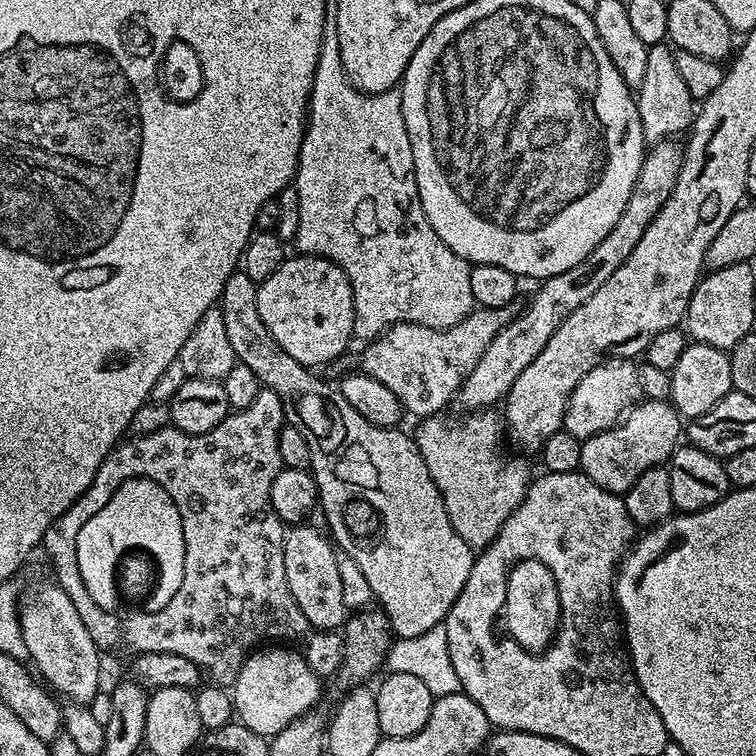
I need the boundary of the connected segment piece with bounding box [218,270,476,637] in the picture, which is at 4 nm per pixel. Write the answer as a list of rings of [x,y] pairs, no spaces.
[[[243,270],[234,271],[218,301],[226,322],[226,335],[230,338],[230,346],[234,346],[236,359],[239,363],[250,366],[254,374],[258,374],[263,387],[278,394],[284,404],[287,423],[297,428],[302,438],[306,438],[310,446],[310,471],[316,480],[318,504],[322,512],[324,508],[324,516],[328,519],[327,531],[331,533],[335,545],[343,555],[356,562],[393,633],[397,637],[420,637],[443,623],[448,616],[470,576],[476,552],[464,540],[466,538],[454,530],[446,514],[442,494],[438,486],[434,486],[430,470],[426,470],[426,462],[415,439],[409,433],[407,436],[400,432],[399,427],[383,428],[374,426],[374,422],[366,422],[366,418],[362,418],[362,414],[358,414],[358,410],[354,410],[354,406],[346,402],[339,387],[332,385],[331,388],[326,381],[319,380],[312,373],[315,371],[290,358],[290,354],[286,354],[286,350],[282,350],[278,342],[274,342],[262,322],[262,314],[258,314],[257,287]]]

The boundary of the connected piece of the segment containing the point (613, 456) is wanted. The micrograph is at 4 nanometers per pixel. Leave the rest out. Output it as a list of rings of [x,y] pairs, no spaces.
[[[641,399],[613,428],[602,430],[582,443],[579,471],[604,492],[623,494],[646,474],[646,470],[667,465],[682,443],[682,417],[667,400]]]

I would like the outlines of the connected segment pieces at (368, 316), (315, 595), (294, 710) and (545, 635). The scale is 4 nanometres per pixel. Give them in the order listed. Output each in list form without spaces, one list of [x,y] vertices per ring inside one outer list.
[[[335,23],[324,26],[324,37],[318,54],[318,66],[312,83],[312,95],[308,97],[308,115],[304,129],[304,141],[300,147],[300,160],[296,164],[296,216],[300,221],[296,224],[297,253],[305,256],[321,256],[334,262],[348,276],[354,294],[354,330],[353,337],[357,341],[371,342],[387,332],[393,324],[421,324],[427,328],[449,328],[474,311],[476,299],[470,291],[470,265],[463,260],[438,234],[434,234],[434,226],[430,226],[430,218],[426,218],[426,210],[422,210],[422,202],[418,194],[418,182],[414,174],[414,154],[410,146],[410,134],[406,130],[406,122],[402,114],[402,94],[399,87],[391,88],[378,94],[360,92],[346,78],[346,70],[342,66],[342,54],[338,46],[338,34]]]
[[[296,526],[284,537],[286,582],[298,610],[306,614],[309,625],[316,630],[340,630],[350,609],[342,602],[341,577],[338,574],[338,552],[323,531],[309,526]]]
[[[264,646],[253,651],[230,688],[239,723],[265,738],[277,736],[292,720],[313,711],[320,700],[321,677],[306,666],[299,651],[291,652],[284,647],[288,646]]]
[[[522,560],[515,564],[508,573],[504,612],[508,616],[510,639],[521,644],[527,652],[543,652],[556,639],[556,631],[560,628],[560,599],[552,571],[537,560]]]

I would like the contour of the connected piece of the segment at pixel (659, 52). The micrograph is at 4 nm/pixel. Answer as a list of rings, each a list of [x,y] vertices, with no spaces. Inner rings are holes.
[[[667,43],[653,44],[649,47],[646,54],[646,75],[642,78],[642,86],[636,96],[636,105],[644,138],[649,145],[679,137],[679,132],[684,134],[691,129],[694,101],[686,81],[678,74],[676,52]]]

